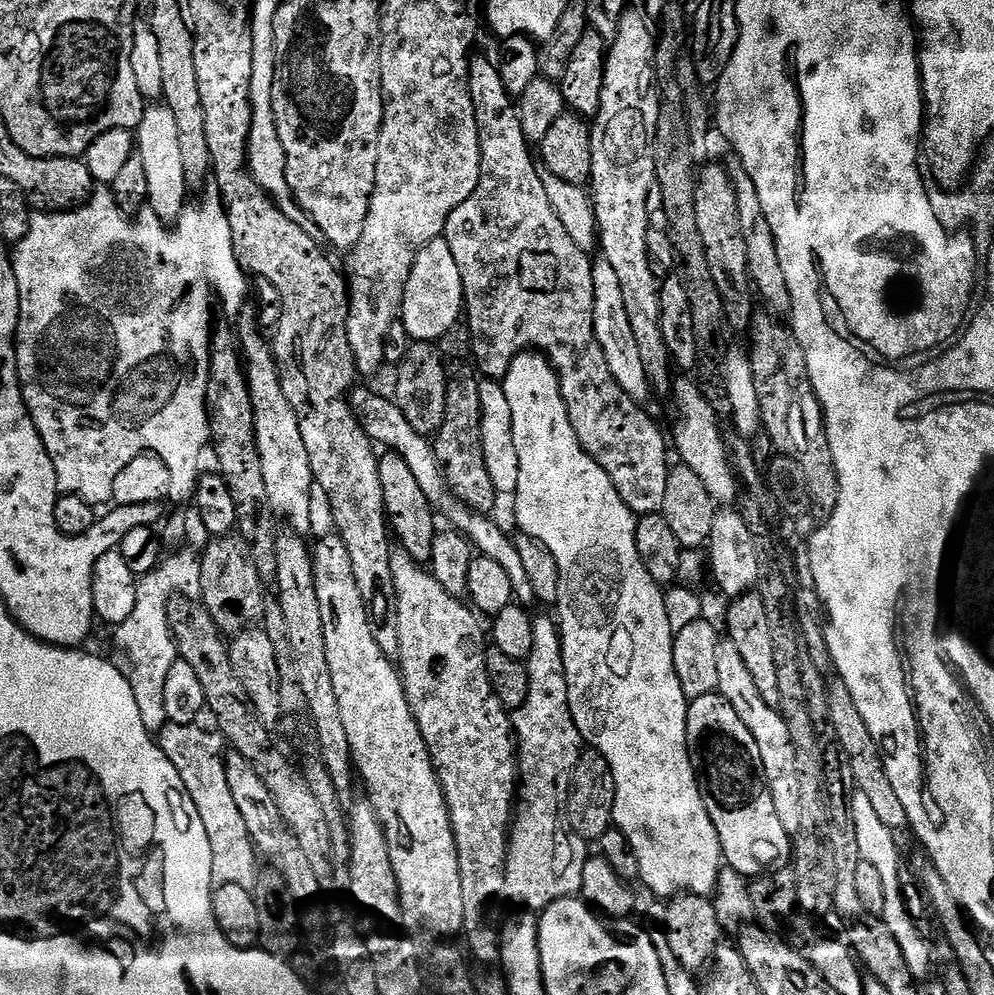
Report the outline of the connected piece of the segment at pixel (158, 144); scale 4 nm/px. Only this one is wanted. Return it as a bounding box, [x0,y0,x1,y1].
[134,102,190,221]

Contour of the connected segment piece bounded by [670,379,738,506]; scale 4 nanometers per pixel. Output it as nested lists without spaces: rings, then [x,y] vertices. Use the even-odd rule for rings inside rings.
[[[677,379],[672,385],[670,400],[676,403],[676,412],[680,415],[680,421],[676,424],[676,444],[674,440],[674,452],[680,455],[679,463],[685,468],[694,470],[694,474],[698,474],[698,478],[702,481],[702,486],[706,486],[706,494],[710,494],[710,498],[717,506],[732,506],[737,503],[736,488],[738,489],[738,477],[736,470],[730,459],[730,448],[724,444],[724,436],[720,433],[721,417],[714,410],[714,406],[704,396],[703,387],[695,379],[680,380]]]

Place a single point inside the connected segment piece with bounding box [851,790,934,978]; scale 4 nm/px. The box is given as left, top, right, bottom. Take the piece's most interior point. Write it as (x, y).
(876, 844)

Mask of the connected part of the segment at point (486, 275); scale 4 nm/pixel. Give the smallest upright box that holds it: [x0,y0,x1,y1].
[443,55,670,517]

